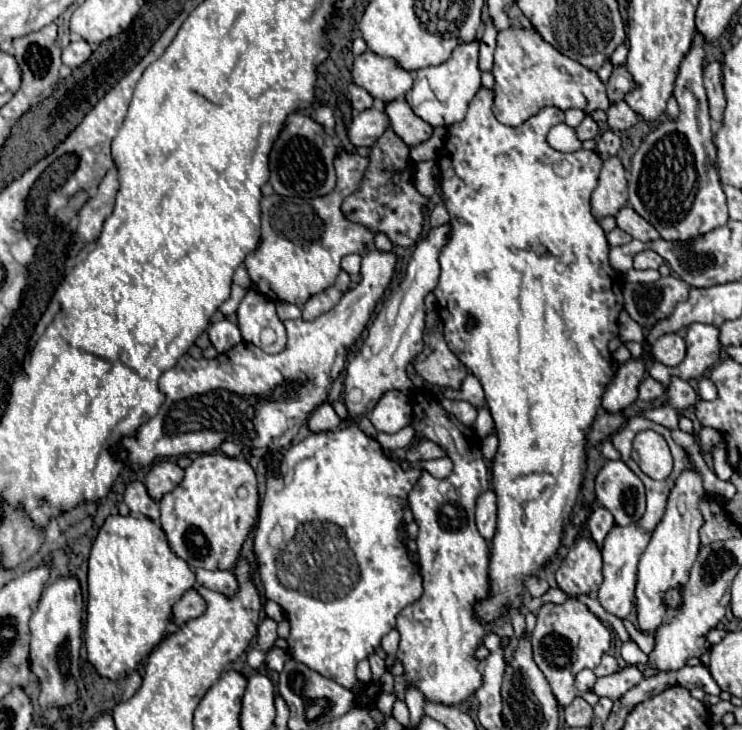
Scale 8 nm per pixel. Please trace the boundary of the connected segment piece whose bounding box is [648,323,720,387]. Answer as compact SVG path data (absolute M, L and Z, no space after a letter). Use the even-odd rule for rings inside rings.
M692 323L686 335L686 357L676 367L656 367L656 361L650 365L648 373L664 387L670 385L672 377L680 377L684 381L700 379L720 357L720 341L718 329L714 325Z

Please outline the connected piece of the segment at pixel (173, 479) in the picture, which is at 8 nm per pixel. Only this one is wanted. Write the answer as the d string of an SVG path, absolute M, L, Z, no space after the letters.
M160 461L148 471L144 483L146 483L148 495L154 501L160 501L162 495L170 493L182 481L182 477L184 477L184 471L174 461Z

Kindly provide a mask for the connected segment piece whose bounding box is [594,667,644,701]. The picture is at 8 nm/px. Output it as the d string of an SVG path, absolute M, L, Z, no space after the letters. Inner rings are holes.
M624 667L620 671L616 671L614 675L602 677L596 681L594 685L594 693L598 697L608 697L612 701L620 699L628 689L636 687L640 681L644 679L644 675L636 669L636 667Z

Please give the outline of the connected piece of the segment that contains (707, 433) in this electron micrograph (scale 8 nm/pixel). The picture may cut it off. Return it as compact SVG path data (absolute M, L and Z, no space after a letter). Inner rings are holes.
M704 427L704 429L700 431L698 439L700 439L702 451L712 451L712 449L718 445L718 441L720 441L720 433L718 433L716 429L712 429L712 427Z

